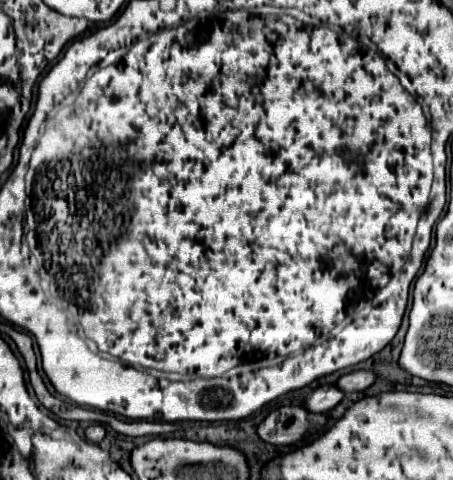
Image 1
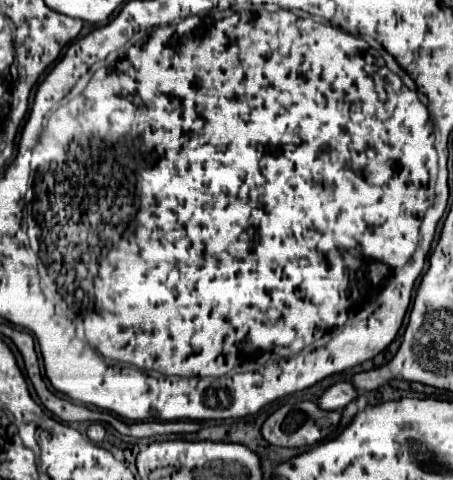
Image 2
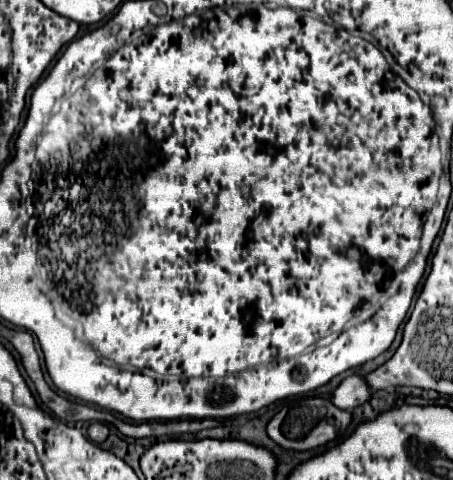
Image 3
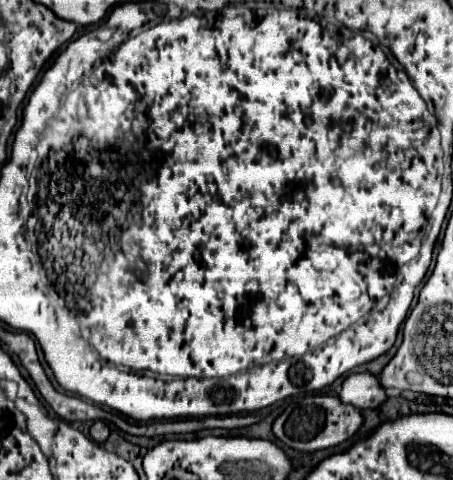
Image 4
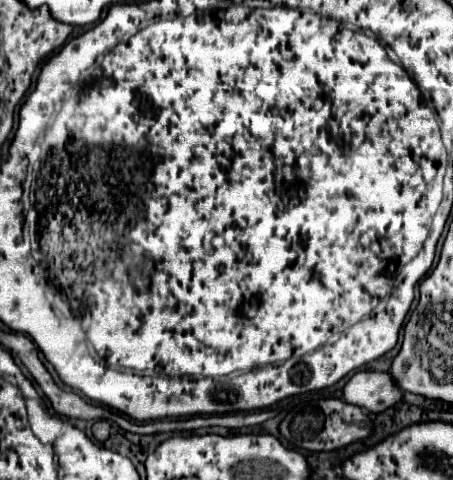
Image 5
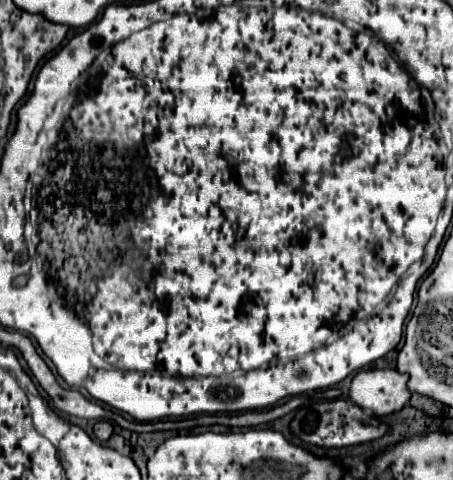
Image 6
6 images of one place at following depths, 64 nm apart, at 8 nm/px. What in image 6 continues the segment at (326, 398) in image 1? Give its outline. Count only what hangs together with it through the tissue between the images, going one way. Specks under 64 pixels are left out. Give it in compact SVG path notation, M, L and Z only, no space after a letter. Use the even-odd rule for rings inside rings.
M398 370L358 372L350 384L348 398L374 416L388 416L400 412L410 402L408 378L408 374Z

